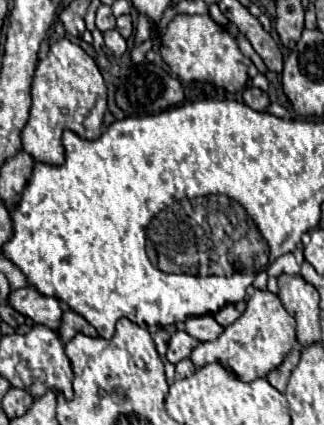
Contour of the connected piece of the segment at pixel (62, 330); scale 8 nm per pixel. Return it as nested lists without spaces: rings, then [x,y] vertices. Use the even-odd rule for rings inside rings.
[[[61,303],[61,307],[63,307],[63,321],[61,321],[61,327],[59,327],[59,337],[61,337],[63,343],[67,343],[79,333],[79,329],[77,329],[79,315],[75,311],[71,311],[65,303]]]

